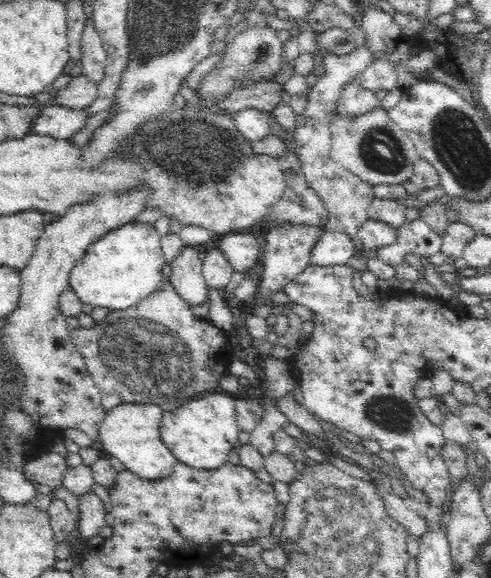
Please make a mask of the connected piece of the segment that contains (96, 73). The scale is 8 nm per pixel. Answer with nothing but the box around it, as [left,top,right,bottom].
[81,17,107,85]

